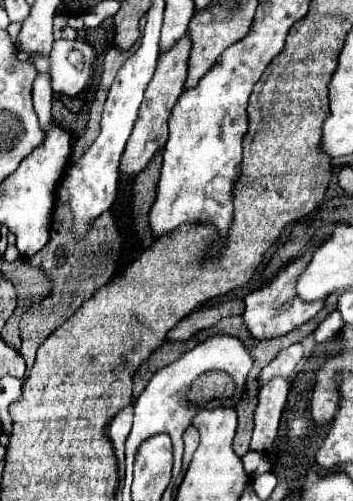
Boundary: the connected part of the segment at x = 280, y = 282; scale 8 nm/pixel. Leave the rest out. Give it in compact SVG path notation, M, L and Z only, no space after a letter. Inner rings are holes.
M317 246L307 250L301 258L293 260L291 264L287 264L271 282L267 282L263 288L259 290L253 290L245 296L245 324L251 332L253 338L257 340L271 340L271 338L279 338L279 336L285 336L289 334L291 330L299 328L301 324L305 324L307 320L311 320L323 306L325 306L325 298L321 300L313 300L313 302L307 302L303 298L297 296L295 292L295 286L297 286L297 278L301 274L301 270L305 270L305 266L311 262L313 254L315 254Z

